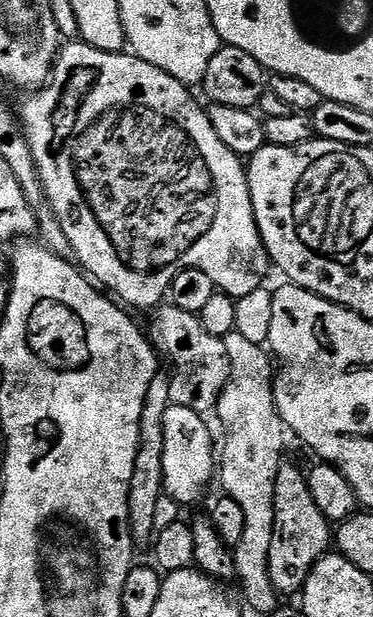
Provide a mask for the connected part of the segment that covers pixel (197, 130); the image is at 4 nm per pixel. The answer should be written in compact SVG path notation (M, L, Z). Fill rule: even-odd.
M84 42L66 44L69 45L66 48L64 45L60 49L49 79L32 94L26 95L29 97L26 98L21 112L19 111L19 127L33 158L36 179L39 184L41 180L41 188L45 191L45 196L49 199L58 222L61 223L61 232L65 235L66 242L73 247L74 254L77 256L84 254L85 235L96 220L101 223L102 230L109 235L110 242L117 244L117 248L113 244L106 246L105 264L91 265L88 275L106 293L114 292L123 303L134 304L137 308L149 308L149 310L156 309L164 301L165 291L171 278L175 278L175 274L183 270L199 270L207 274L207 278L211 278L214 289L229 298L240 298L257 290L259 288L257 255L262 255L263 245L261 232L257 228L257 219L253 213L247 168L242 157L236 156L231 150L227 150L227 146L223 146L223 142L219 142L219 134L215 134L211 126L208 111L204 107L201 109L193 101L193 96L189 93L192 91L186 85L180 84L163 70L143 62L135 54L125 56L126 54L118 52L102 52Z

